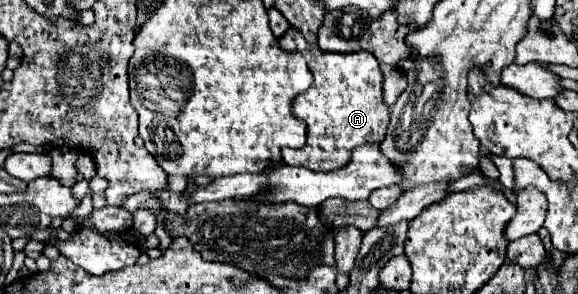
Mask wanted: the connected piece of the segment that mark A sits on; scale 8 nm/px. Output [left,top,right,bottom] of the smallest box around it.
[278,29,390,171]

